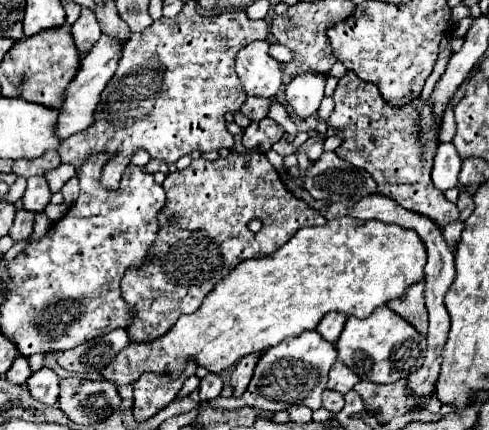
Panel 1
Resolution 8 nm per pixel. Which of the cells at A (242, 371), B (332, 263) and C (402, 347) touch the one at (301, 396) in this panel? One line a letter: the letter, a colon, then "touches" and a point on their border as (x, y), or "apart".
A: touches (251, 377)
B: touches (288, 338)
C: touches (336, 351)

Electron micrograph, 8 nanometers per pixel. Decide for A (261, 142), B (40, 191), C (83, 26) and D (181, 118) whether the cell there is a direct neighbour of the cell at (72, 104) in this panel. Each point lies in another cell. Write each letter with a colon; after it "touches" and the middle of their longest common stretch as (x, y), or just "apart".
A: apart
B: apart
C: touches (92, 48)
D: touches (93, 115)

